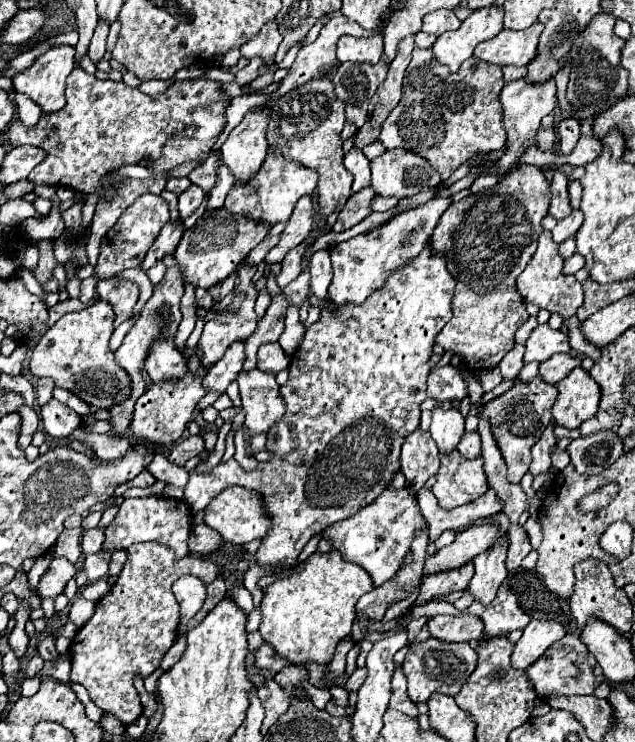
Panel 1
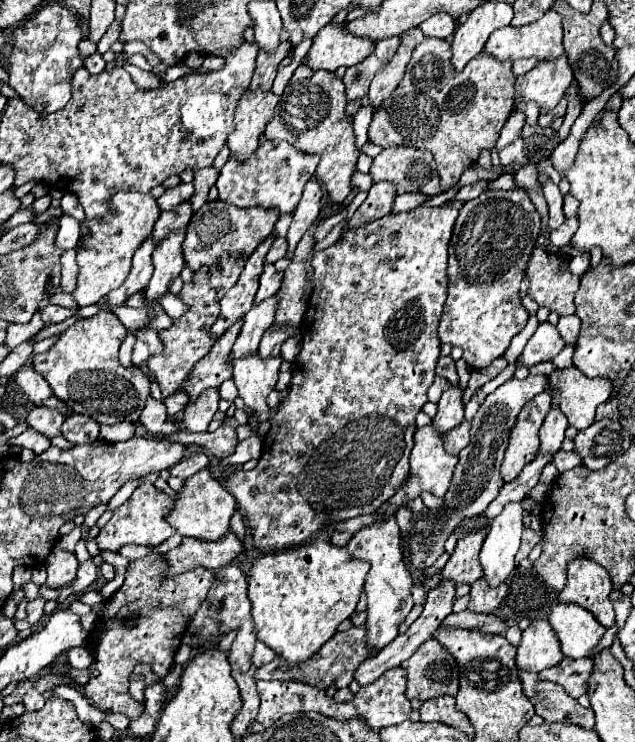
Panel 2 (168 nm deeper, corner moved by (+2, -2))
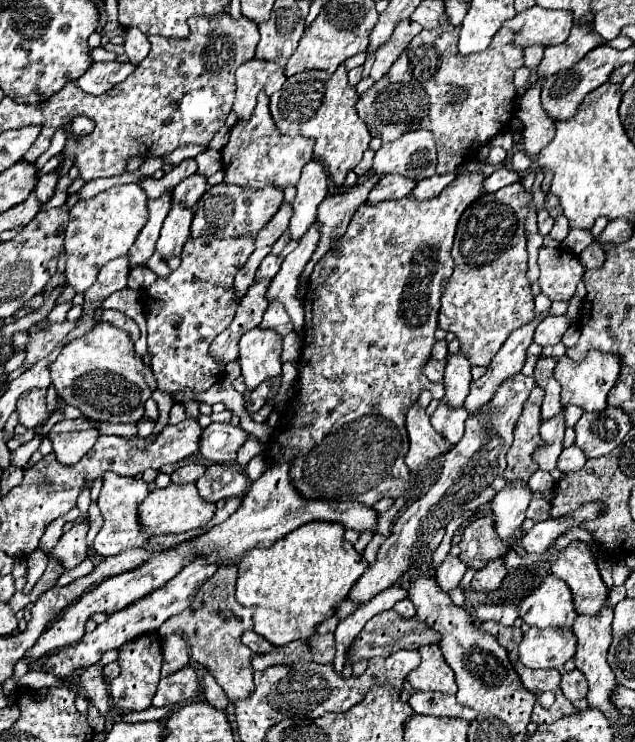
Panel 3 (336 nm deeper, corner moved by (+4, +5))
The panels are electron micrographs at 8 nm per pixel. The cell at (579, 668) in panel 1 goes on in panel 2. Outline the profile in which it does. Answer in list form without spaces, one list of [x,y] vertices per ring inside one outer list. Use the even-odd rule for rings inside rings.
[[[564,658],[560,664],[542,670],[540,680],[550,680],[560,684],[572,698],[580,698],[588,690],[588,676],[592,672],[592,660],[572,660]]]

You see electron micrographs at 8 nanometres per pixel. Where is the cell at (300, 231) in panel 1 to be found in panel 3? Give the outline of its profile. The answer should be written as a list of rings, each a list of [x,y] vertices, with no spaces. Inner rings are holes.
[[[312,159],[302,169],[302,177],[300,177],[296,189],[298,189],[298,193],[292,203],[294,215],[292,215],[290,227],[288,227],[292,241],[300,241],[304,237],[308,227],[314,223],[316,207],[328,193],[328,175],[322,169],[322,165],[318,165],[318,161]]]

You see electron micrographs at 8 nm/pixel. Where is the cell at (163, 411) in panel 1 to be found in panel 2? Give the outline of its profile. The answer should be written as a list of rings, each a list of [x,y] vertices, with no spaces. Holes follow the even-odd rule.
[[[242,318],[232,328],[228,328],[228,332],[224,332],[224,336],[220,336],[216,340],[212,350],[196,364],[192,376],[182,384],[180,390],[188,392],[190,400],[196,400],[204,390],[208,390],[212,386],[220,386],[224,380],[232,378],[230,352],[240,334],[240,324],[244,324]]]

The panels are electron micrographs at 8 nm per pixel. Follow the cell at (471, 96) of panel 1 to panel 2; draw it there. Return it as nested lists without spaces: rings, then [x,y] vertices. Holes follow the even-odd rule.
[[[424,38],[412,52],[410,64],[396,92],[376,108],[372,122],[368,126],[368,140],[382,148],[388,146],[414,146],[428,148],[434,154],[434,160],[440,168],[440,184],[442,190],[454,186],[462,172],[476,162],[482,150],[492,150],[500,136],[500,130],[508,116],[514,110],[514,82],[512,62],[496,60],[492,54],[480,52],[474,60],[470,60],[462,72],[452,68],[452,50],[450,44],[442,38]]]

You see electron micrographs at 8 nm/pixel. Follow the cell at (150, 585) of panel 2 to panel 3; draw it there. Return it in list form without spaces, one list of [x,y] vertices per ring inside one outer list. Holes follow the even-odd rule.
[[[144,633],[118,649],[120,675],[112,679],[110,685],[110,699],[120,711],[144,711],[150,707],[150,701],[156,693],[156,685],[160,681],[160,667],[162,667],[162,637],[158,633]]]

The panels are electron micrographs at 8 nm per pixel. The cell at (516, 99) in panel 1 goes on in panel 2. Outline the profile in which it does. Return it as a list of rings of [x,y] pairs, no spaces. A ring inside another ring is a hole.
[[[566,56],[546,62],[542,60],[530,72],[516,78],[516,94],[526,102],[538,102],[540,108],[554,108],[572,80],[572,66]]]

